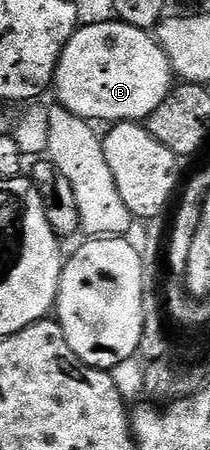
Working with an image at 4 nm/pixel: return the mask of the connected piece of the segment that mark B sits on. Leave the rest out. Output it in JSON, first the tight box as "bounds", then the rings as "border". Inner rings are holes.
{"bounds":[52,19,174,122],"border":[[[109,19],[103,24],[83,23],[62,48],[52,85],[58,91],[57,103],[91,122],[145,122],[174,88],[174,68],[147,29]]]}

